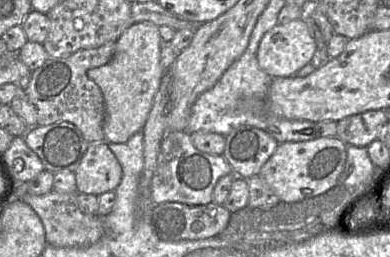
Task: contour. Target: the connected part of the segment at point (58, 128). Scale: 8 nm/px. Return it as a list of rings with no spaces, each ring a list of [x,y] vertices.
[[[66,121],[29,127],[23,138],[52,173],[75,172],[90,145],[80,130]]]

